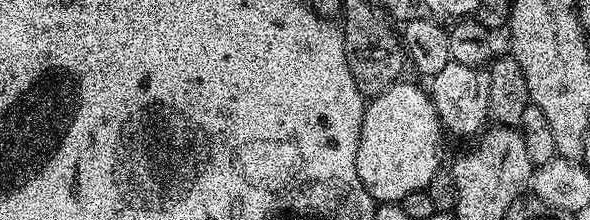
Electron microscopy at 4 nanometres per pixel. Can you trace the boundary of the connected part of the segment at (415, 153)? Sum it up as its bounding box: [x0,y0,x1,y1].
[357,82,445,204]

